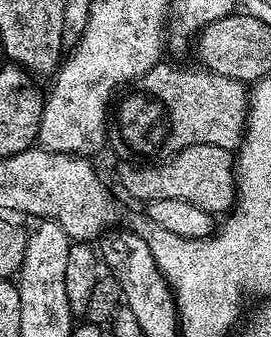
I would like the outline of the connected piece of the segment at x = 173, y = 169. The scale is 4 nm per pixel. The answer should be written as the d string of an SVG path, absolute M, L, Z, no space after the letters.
M192 144L161 162L161 165L157 165L157 162L123 165L121 184L126 194L142 202L179 198L179 202L191 202L191 206L199 206L210 214L225 214L232 209L237 198L237 178L235 156L230 149L220 148L218 144Z

